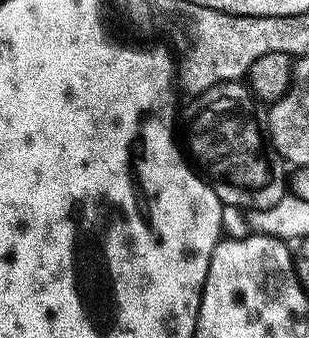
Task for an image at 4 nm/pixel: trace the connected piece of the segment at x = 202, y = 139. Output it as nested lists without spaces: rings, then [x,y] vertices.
[[[242,83],[213,85],[206,90],[201,101],[202,106],[195,111],[190,121],[189,156],[196,165],[198,160],[197,168],[214,186],[223,206],[268,211],[278,205],[284,195],[283,190],[274,189],[266,193],[270,185],[270,161],[266,158],[264,129],[258,126],[258,113],[254,110],[256,101],[250,89]]]

